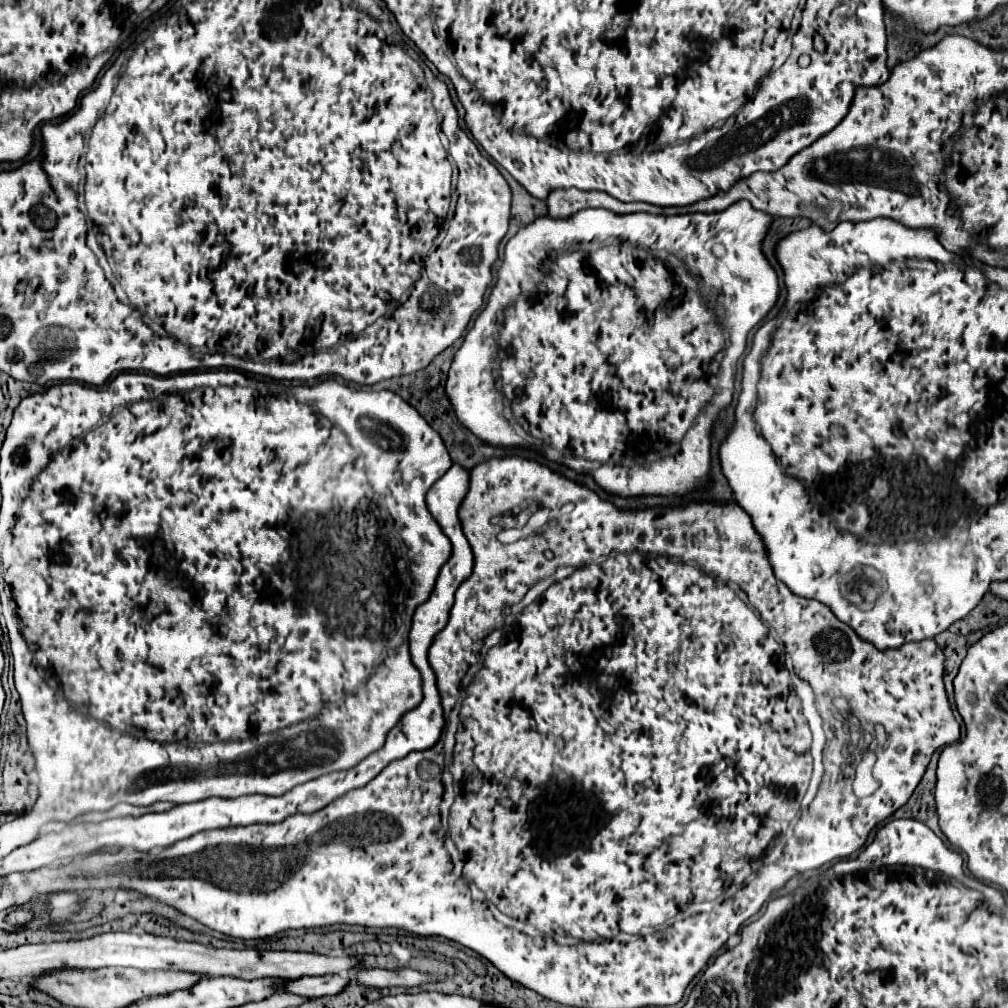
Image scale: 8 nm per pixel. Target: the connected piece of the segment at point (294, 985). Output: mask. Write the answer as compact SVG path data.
M320 975L320 977L298 977L284 983L282 991L300 995L300 997L322 997L322 995L336 995L340 989L348 985L348 979L340 975Z

